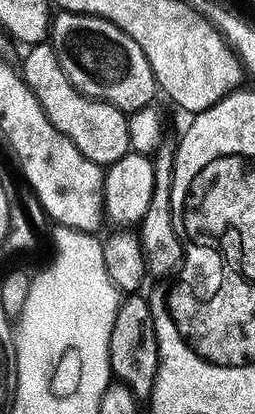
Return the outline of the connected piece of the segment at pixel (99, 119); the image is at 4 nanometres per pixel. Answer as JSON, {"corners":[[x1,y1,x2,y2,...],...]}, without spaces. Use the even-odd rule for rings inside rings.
{"corners":[[47,41,37,46,27,47,24,63,19,63,18,70,24,83,32,89,42,112,92,162,98,163,101,168,107,168,113,162,122,160,122,156,130,153,128,143,129,115,111,106,109,102,100,102,96,98,87,98,79,90,74,89,66,72,62,72,62,64,58,64,58,56,53,52]]}

